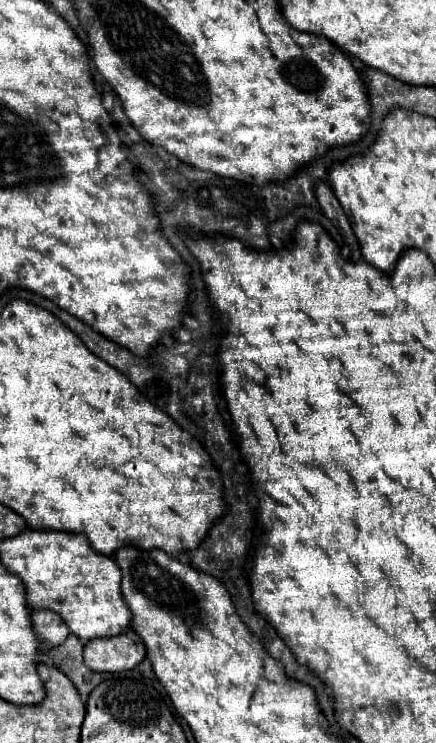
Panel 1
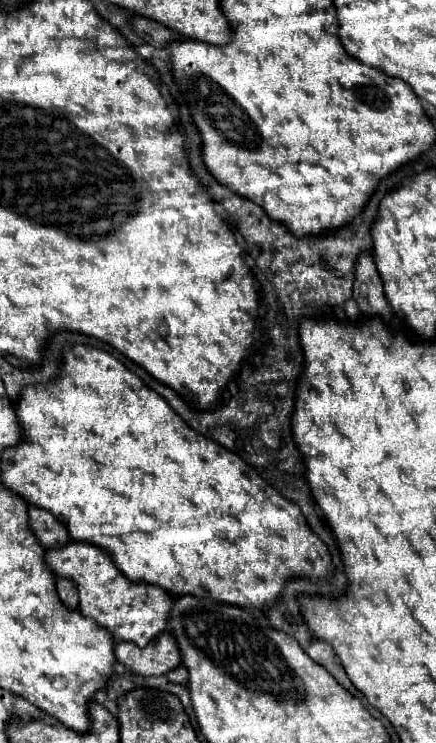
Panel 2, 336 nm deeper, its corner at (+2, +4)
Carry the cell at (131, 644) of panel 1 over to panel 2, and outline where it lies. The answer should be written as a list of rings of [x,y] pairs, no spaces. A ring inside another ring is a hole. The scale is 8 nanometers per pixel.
[[[171,632],[159,634],[145,648],[133,642],[119,642],[115,654],[127,670],[141,676],[163,676],[181,664],[181,652]]]

